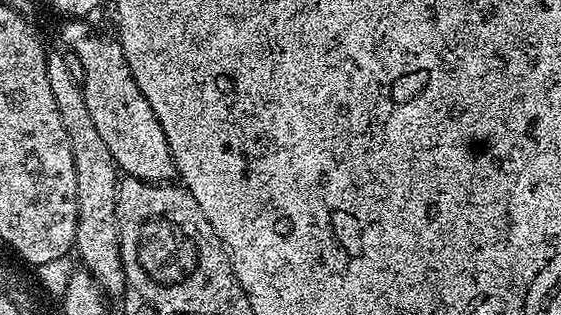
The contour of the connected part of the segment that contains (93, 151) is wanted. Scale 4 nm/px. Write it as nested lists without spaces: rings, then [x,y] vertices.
[[[61,52],[47,56],[47,75],[57,112],[61,112],[61,124],[65,124],[65,136],[69,136],[69,148],[73,152],[73,168],[77,168],[77,232],[74,253],[79,253],[82,269],[93,276],[104,295],[119,294],[128,289],[127,277],[121,264],[119,225],[117,224],[117,188],[121,171],[116,166],[105,140],[97,133],[89,108],[85,108],[85,96],[81,83],[73,80],[64,63]]]

